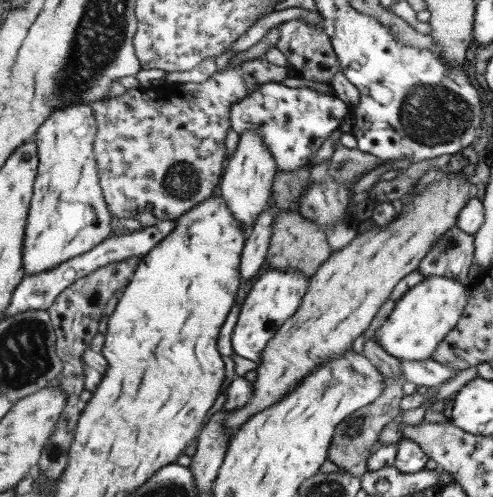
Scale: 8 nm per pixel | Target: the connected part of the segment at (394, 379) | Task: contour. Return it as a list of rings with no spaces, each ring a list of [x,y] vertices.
[[[385,300],[362,334],[364,337],[362,355],[367,360],[370,360],[375,365],[375,368],[380,370],[380,373],[384,376],[384,383],[386,385],[383,387],[381,394],[373,402],[352,412],[347,418],[339,422],[333,431],[334,435],[331,437],[327,451],[327,460],[330,460],[333,464],[336,464],[339,468],[344,469],[353,476],[361,476],[366,471],[366,460],[373,452],[379,431],[391,419],[399,416],[398,404],[403,396],[401,385],[404,383],[402,378],[400,378],[400,363],[397,359],[388,355],[388,352],[384,351],[384,348],[380,347],[379,343],[374,341],[376,329],[384,325],[385,319],[389,316],[393,308],[394,300]]]

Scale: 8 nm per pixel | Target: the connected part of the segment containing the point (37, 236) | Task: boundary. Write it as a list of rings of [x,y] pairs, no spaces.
[[[68,104],[54,108],[32,136],[37,148],[38,165],[32,183],[22,244],[22,269],[24,276],[49,270],[74,256],[91,250],[97,243],[112,234],[110,213],[98,185],[93,139],[96,131],[95,117],[88,104]]]

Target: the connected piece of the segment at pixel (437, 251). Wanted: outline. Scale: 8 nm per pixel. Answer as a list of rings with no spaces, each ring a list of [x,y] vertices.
[[[453,225],[431,245],[429,252],[419,261],[417,270],[423,278],[444,276],[469,283],[467,269],[472,262],[474,235],[465,234]]]

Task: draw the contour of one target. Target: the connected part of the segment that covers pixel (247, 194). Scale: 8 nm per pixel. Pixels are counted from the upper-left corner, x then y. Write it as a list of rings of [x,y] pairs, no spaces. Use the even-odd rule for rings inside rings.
[[[248,128],[239,134],[234,153],[229,156],[223,174],[217,186],[217,193],[223,196],[226,207],[234,216],[239,227],[247,234],[253,226],[255,219],[267,208],[272,200],[272,180],[276,175],[276,164],[263,145],[260,134],[256,128]]]

